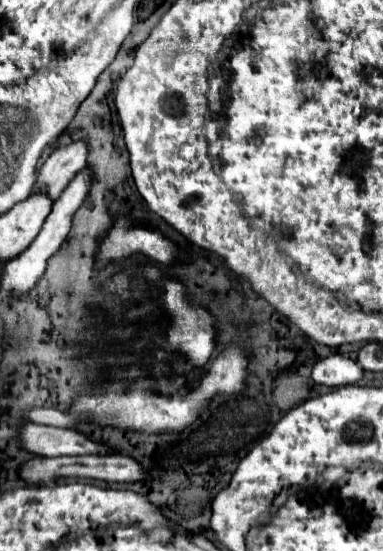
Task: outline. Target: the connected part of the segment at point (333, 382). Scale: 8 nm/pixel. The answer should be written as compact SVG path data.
M332 354L328 358L322 358L312 368L312 380L328 388L356 384L360 382L360 378L362 378L362 368L352 358L342 354Z

